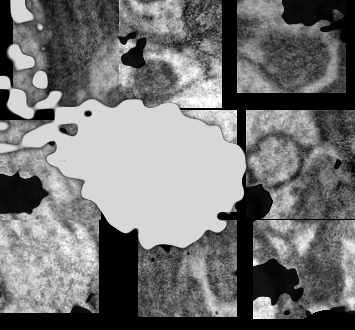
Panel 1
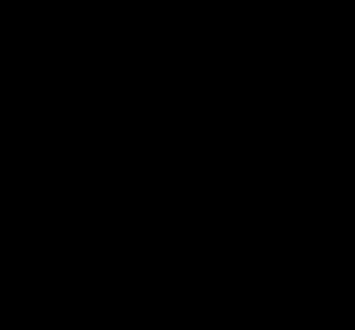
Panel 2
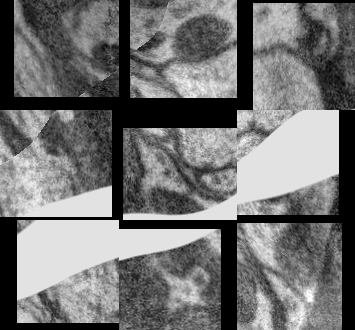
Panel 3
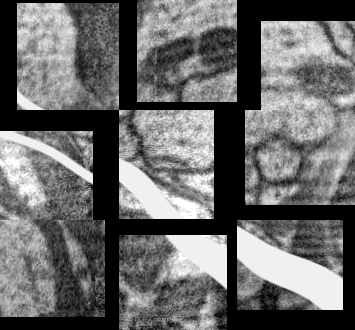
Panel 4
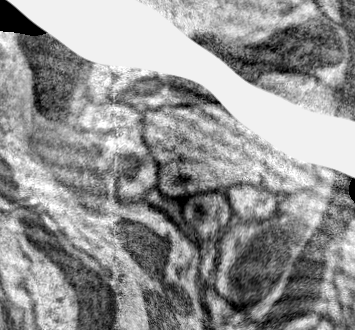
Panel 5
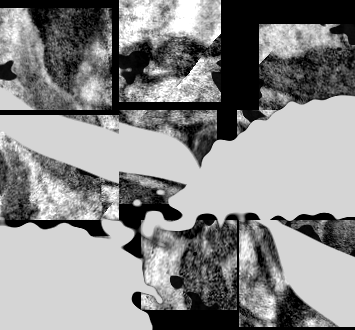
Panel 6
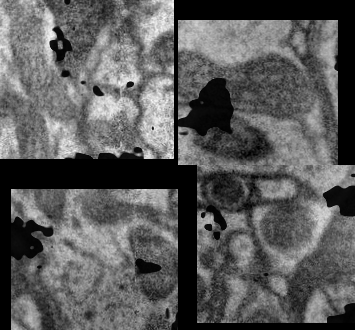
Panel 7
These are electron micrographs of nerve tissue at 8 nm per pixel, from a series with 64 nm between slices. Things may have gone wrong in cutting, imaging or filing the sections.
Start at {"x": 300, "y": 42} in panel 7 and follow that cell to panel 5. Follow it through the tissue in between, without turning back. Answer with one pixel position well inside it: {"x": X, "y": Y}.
{"x": 330, "y": 6}

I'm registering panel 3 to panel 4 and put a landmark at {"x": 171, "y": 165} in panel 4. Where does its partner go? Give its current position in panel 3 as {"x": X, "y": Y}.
{"x": 195, "y": 163}

